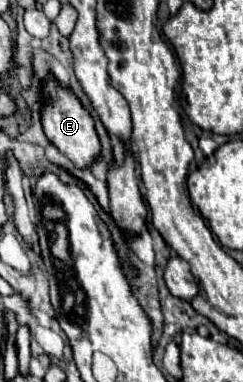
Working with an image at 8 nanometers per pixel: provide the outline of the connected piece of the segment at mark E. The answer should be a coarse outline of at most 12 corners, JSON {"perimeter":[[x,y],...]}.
{"perimeter":[[54,77],[44,85],[48,141],[76,169],[100,161],[90,113]]}

